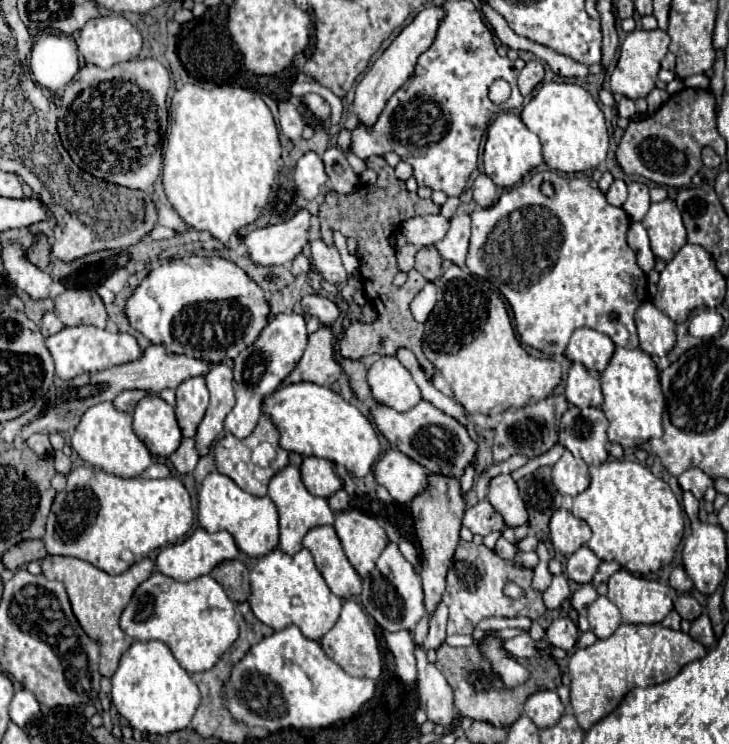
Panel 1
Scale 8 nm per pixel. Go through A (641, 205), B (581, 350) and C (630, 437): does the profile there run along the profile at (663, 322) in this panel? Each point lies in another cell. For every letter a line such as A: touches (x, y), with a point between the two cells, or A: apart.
A: apart
B: apart
C: touches (645, 351)

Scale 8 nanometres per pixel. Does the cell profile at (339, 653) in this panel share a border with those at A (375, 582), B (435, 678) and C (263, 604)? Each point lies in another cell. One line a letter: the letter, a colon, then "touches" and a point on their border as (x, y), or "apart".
A: touches (365, 611)
B: apart
C: touches (335, 623)

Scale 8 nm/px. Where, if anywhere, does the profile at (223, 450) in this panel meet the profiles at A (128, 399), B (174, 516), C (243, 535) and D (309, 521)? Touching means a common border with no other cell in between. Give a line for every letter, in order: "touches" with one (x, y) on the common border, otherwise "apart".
A: apart
B: apart
C: touches (238, 485)
D: touches (272, 477)

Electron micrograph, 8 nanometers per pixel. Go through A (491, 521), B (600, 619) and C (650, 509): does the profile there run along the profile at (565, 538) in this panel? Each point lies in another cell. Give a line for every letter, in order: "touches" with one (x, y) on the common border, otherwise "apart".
A: apart
B: apart
C: touches (586, 523)

